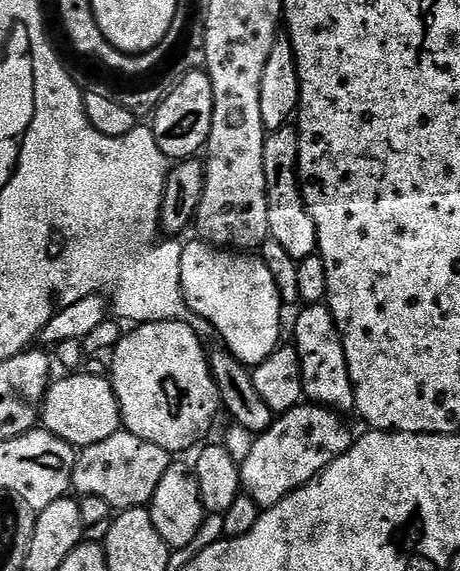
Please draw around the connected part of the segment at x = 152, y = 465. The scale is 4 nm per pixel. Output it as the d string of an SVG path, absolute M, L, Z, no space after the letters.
M122 428L115 436L99 440L99 444L80 447L73 469L72 489L78 490L76 493L81 496L100 496L117 512L136 506L148 507L155 496L155 488L159 488L159 480L163 480L163 472L167 472L170 464L170 451Z

